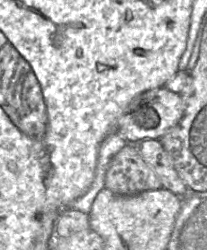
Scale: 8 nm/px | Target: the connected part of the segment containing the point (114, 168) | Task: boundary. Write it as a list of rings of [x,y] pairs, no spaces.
[[[127,142],[108,167],[105,188],[118,195],[130,196],[147,190],[158,190],[162,184],[135,145]]]

